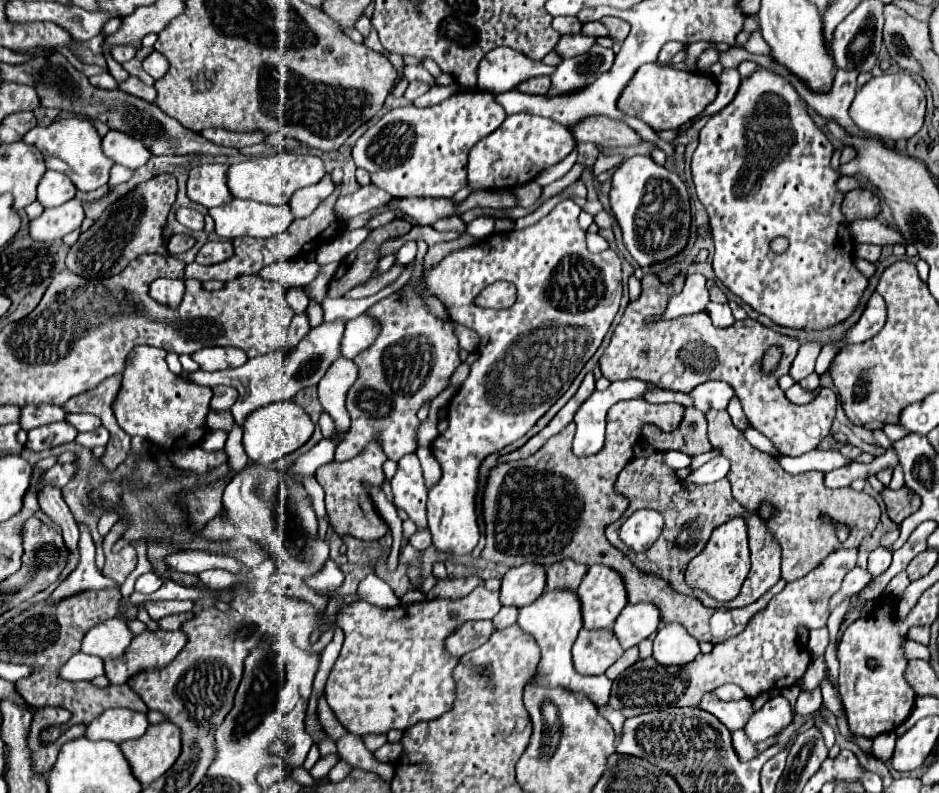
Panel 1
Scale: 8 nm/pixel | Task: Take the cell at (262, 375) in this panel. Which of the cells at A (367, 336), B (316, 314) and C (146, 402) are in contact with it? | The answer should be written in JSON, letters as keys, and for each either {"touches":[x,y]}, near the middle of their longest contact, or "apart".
{"A":{"touches":[342,338]},"B":{"touches":[317,324]},"C":{"touches":[196,383]}}

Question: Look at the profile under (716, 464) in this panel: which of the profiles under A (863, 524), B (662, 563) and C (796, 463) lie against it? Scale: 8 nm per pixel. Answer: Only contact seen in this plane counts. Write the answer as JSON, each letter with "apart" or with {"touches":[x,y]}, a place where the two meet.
{"A":{"touches":[728,460]},"B":{"touches":[702,484]},"C":"apart"}

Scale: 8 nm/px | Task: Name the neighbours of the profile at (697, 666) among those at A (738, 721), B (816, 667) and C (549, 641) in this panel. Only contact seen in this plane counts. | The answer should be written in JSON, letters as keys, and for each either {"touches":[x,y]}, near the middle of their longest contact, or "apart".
{"A":{"touches":[703,696]},"B":{"touches":[805,672]},"C":{"touches":[609,692]}}

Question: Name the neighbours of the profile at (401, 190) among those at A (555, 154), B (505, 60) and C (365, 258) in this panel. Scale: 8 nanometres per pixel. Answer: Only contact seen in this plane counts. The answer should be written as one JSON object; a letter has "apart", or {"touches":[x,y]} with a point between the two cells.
{"A":{"touches":[476,143]},"B":{"touches":[485,90]},"C":"apart"}

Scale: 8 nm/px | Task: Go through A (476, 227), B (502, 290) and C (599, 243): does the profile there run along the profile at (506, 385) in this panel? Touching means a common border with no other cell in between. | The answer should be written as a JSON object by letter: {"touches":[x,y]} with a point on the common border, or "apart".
{"A":{"touches":[485,237]},"B":{"touches":[491,284]},"C":{"touches":[588,247]}}

